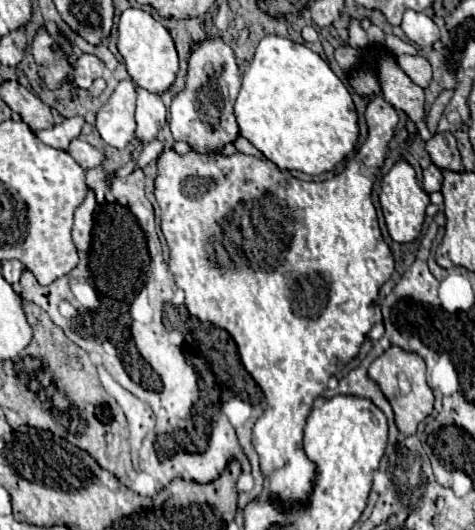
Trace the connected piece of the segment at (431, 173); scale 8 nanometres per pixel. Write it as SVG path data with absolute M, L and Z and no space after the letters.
M430 164L424 170L424 180L422 180L422 188L430 194L430 192L438 192L442 186L442 170L436 164Z

